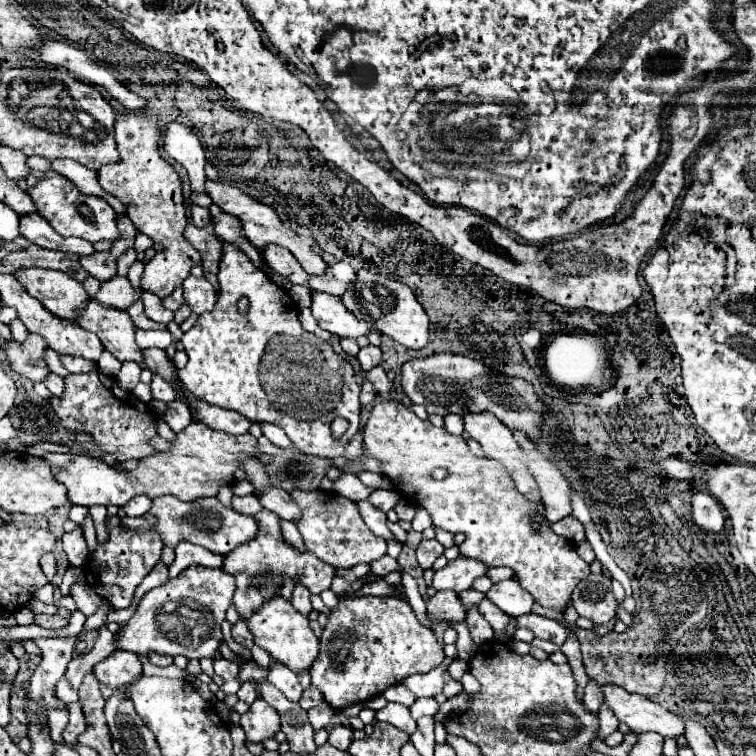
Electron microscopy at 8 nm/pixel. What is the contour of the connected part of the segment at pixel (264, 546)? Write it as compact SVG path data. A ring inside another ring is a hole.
M260 510L254 518L260 522L258 538L232 550L232 554L228 554L228 558L224 558L224 566L222 566L224 572L232 574L236 580L234 606L244 620L248 618L248 614L252 614L252 610L256 610L256 606L260 606L260 602L266 602L268 598L272 598L272 594L280 592L284 576L288 576L292 580L296 580L296 578L302 580L302 584L312 594L320 594L322 590L330 588L332 578L334 578L334 568L310 552L298 552L298 550L286 546L282 542L280 518L276 518L276 514L272 514L268 510Z

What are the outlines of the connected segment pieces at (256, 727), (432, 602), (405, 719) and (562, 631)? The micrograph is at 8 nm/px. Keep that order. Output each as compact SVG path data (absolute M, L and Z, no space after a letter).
M258 698L254 700L254 704L250 704L250 710L242 714L240 724L246 732L246 738L250 742L260 744L264 738L270 738L280 730L280 716L276 708Z
M434 596L426 602L426 608L428 608L428 616L432 622L436 622L436 620L452 622L452 620L466 618L464 606L458 596Z
M388 702L382 710L376 712L376 720L390 722L390 724L394 724L396 728L404 730L406 734L414 734L414 730L416 730L416 722L412 720L410 710L408 710L406 706L402 706L402 704L392 704L392 702Z
M534 612L528 614L528 616L520 616L518 618L518 624L520 626L528 626L536 634L536 638L554 642L558 646L562 646L566 642L566 638L568 638L568 630L562 624L552 622L548 618L542 618L542 616L534 614Z

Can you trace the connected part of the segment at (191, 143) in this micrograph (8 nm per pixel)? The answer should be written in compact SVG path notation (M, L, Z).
M170 122L164 128L164 146L162 150L180 162L188 174L190 174L190 184L194 192L204 192L204 148L196 134L186 128L184 124Z

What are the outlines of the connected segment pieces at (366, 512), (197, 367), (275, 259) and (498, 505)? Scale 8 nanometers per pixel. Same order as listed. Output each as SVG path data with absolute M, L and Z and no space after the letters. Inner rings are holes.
M362 500L358 502L358 508L360 508L360 516L362 520L366 522L366 526L376 534L376 536L382 536L382 538L392 538L392 532L388 528L388 520L386 520L386 514L378 508L374 508L368 500Z
M222 238L220 242L218 302L182 336L180 342L190 360L178 370L178 378L208 404L240 412L250 422L280 426L304 454L322 458L342 456L344 446L360 428L360 386L354 378L352 364L346 356L336 354L326 340L300 326L296 314L298 306L288 292L276 286L268 274L258 270L236 244ZM242 298L248 300L246 314L238 310ZM266 348L284 350L266 354ZM302 374L324 374L324 386L316 380L304 380ZM338 416L348 420L348 430L342 438L334 438L330 432L330 424Z
M266 246L264 260L274 272L278 272L288 282L292 282L292 284L308 284L308 274L304 272L300 262L288 250L284 250L280 246Z
M396 400L378 402L364 426L364 454L380 460L382 474L390 478L394 488L404 500L408 496L422 508L426 508L434 520L434 526L444 528L452 534L466 534L466 540L458 546L468 558L476 558L486 566L508 566L520 578L520 586L532 594L532 598L548 608L564 608L570 600L572 590L590 574L590 566L574 552L574 544L562 536L556 536L548 526L540 526L540 532L532 530L532 518L528 512L544 516L544 506L528 502L518 490L506 468L488 458L478 458L468 450L462 436L448 434L444 428L436 428L428 420L420 420L408 406ZM444 468L448 476L444 480L434 480L432 470Z

